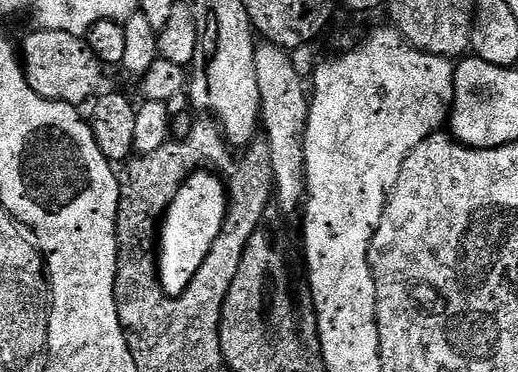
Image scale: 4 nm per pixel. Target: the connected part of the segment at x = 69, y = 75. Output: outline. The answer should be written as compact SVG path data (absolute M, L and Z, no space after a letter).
M33 29L25 40L20 40L19 58L25 69L27 85L47 101L70 103L72 107L80 108L81 103L88 104L102 90L103 65L80 35Z

